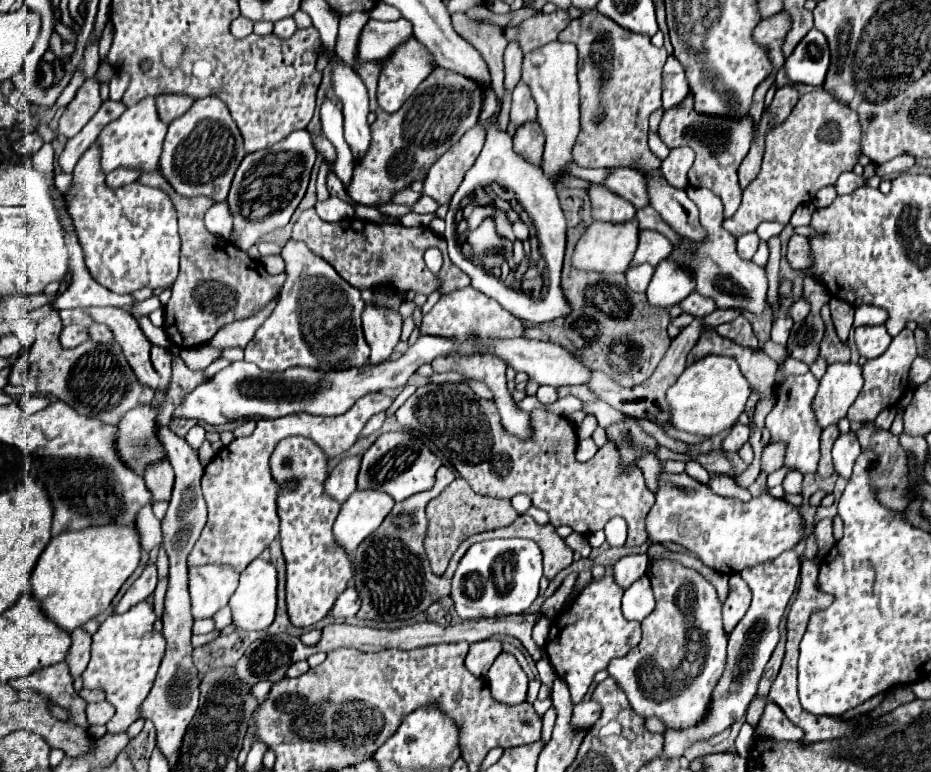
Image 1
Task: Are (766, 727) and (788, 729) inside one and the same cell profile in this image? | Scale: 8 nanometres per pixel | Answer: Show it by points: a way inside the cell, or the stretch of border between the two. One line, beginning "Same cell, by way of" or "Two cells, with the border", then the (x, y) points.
Same cell, by way of (777, 728)

